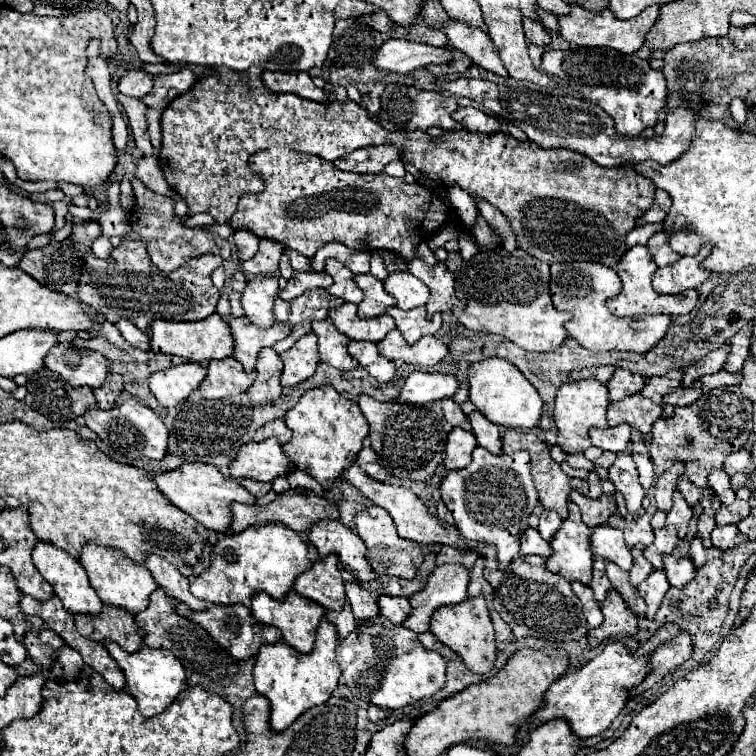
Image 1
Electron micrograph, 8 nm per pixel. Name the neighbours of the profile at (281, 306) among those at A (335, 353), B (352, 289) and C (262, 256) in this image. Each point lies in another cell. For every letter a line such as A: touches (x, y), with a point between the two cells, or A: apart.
A: touches (317, 320)
B: touches (330, 293)
C: apart

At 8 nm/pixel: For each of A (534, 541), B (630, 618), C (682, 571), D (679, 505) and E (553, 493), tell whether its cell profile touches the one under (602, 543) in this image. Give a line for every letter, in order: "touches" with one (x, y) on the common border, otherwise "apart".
A: apart
B: apart
C: apart
D: apart
E: apart

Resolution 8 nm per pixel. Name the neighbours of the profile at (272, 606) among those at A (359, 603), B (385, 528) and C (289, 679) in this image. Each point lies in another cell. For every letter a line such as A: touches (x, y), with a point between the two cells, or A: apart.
A: apart
B: apart
C: touches (313, 641)

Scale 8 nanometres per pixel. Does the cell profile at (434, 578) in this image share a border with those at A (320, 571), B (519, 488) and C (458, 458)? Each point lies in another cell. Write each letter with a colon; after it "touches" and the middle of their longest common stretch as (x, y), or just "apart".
A: apart
B: apart
C: apart

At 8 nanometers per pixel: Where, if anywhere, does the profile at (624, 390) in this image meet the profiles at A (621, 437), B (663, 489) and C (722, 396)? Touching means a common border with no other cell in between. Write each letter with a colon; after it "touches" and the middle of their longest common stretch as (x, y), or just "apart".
A: apart
B: apart
C: apart

